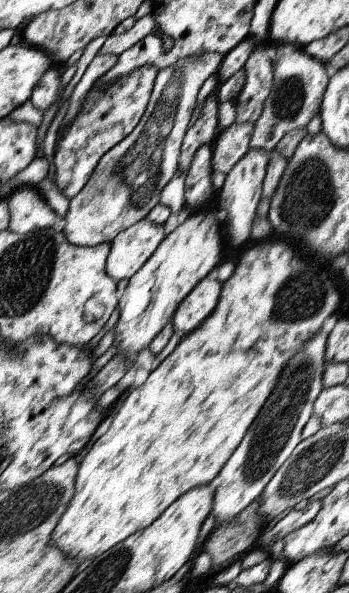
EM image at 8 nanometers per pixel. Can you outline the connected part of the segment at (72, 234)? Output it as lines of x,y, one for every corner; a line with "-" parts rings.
221,53
186,56
157,73
148,107
139,124
127,138
118,142
98,160
87,184
77,196
70,200
66,218
59,227
62,228
71,244
95,246
101,243
112,243
121,231
127,230
131,225
145,218
159,204
160,190
178,169
182,140
197,104
197,94
201,86
205,84
205,80
218,72
224,56

